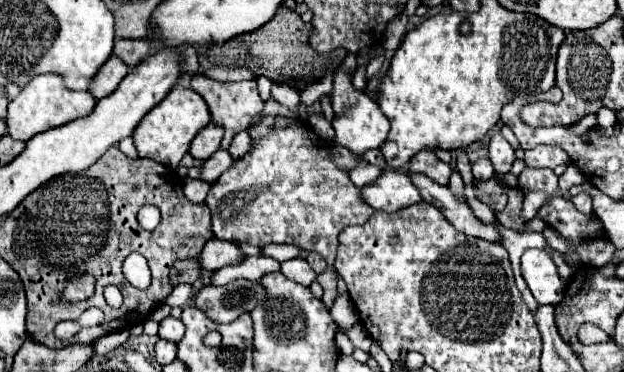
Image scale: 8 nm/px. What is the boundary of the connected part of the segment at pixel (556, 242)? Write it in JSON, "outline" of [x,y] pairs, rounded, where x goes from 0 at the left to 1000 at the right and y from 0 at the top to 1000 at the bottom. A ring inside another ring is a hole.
{"outline":[[[873,610],[870,637],[877,642],[877,653],[880,653],[886,669],[893,669],[893,675],[899,675],[899,680],[909,675],[909,653],[905,653],[905,642],[899,642],[899,632],[893,632],[893,621],[886,621],[883,610]]]}

